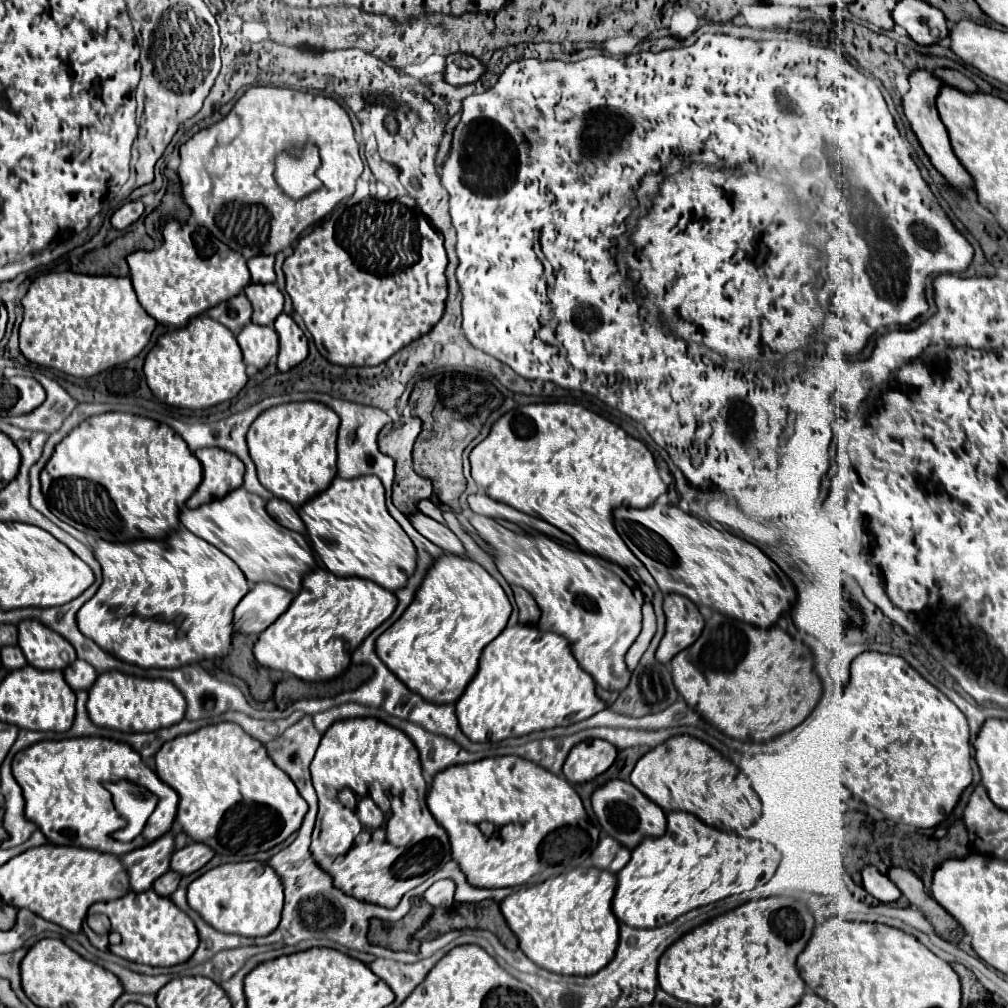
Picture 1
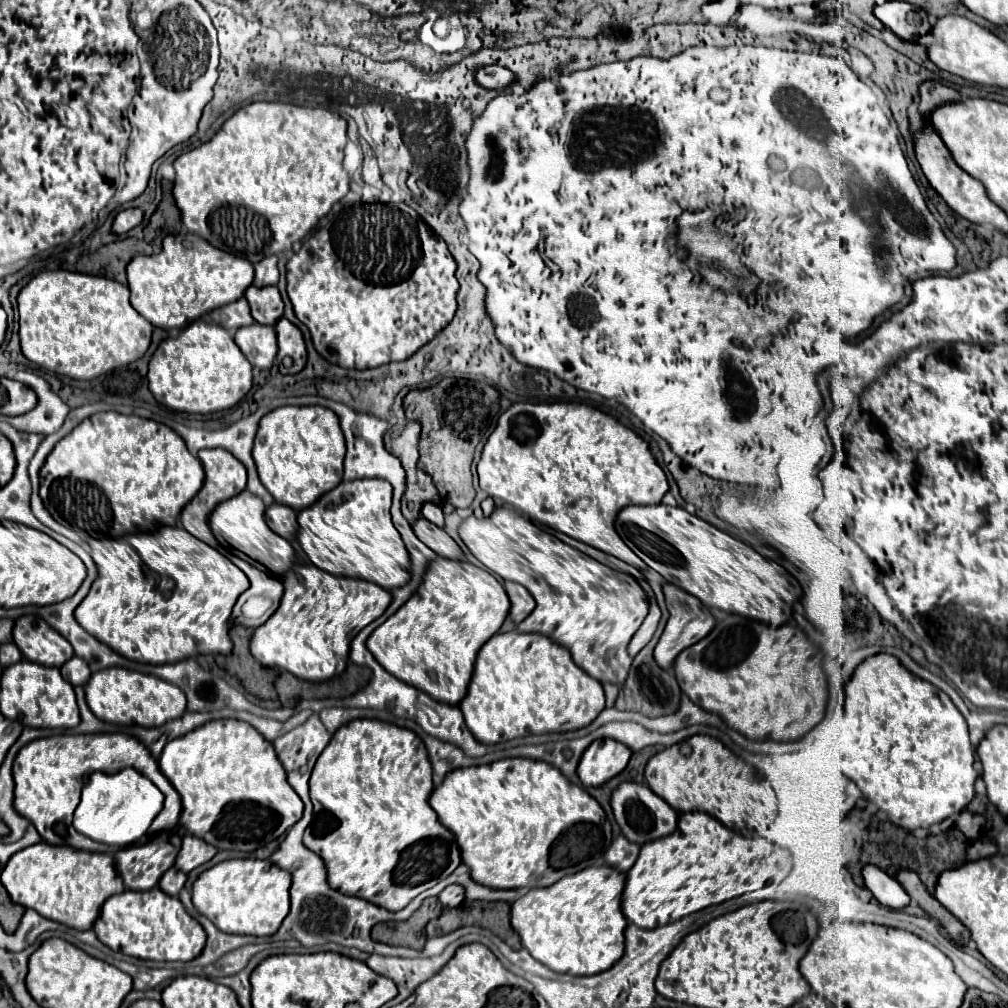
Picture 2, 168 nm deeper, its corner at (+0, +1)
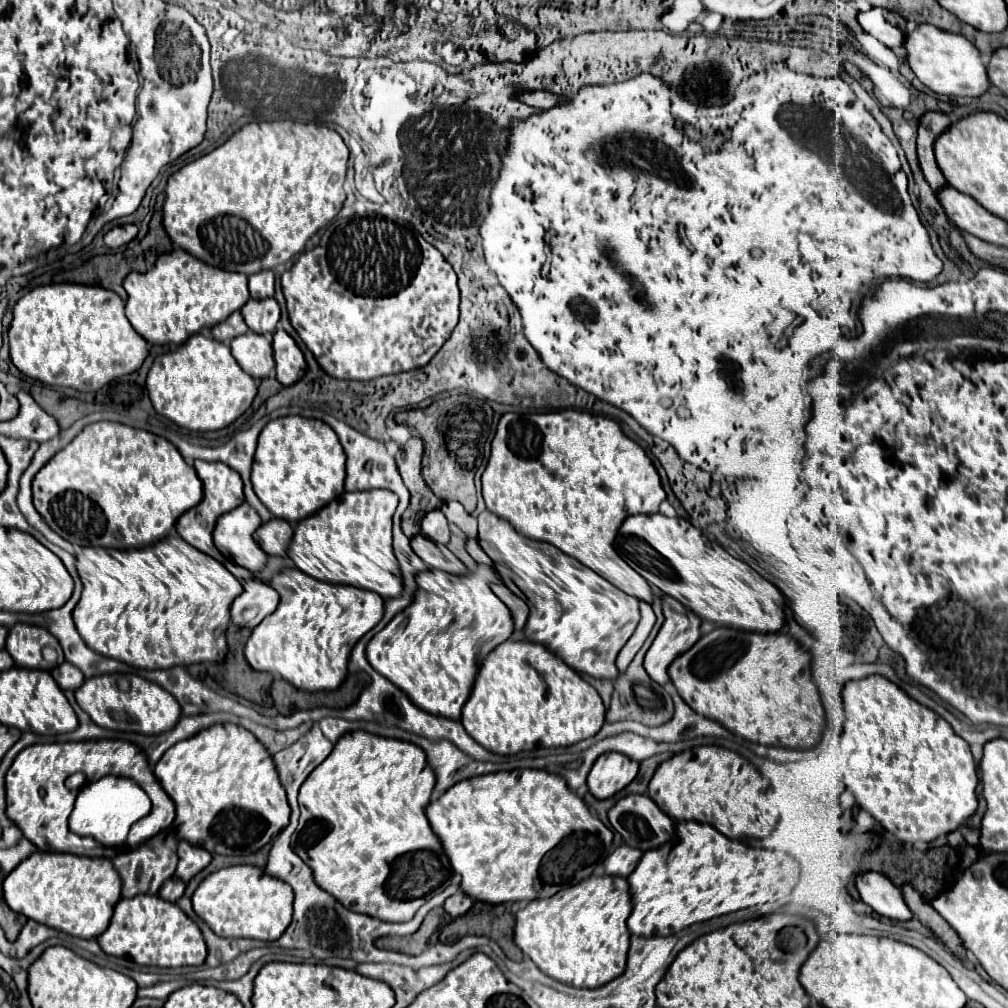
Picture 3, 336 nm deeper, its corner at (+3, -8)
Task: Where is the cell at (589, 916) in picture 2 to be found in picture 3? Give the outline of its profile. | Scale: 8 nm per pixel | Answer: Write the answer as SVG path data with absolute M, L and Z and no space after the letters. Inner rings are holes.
M591 875L581 883L559 891L555 897L531 901L523 907L515 919L515 943L517 947L549 977L573 985L573 987L601 987L625 971L627 949L629 949L629 931L627 931L627 917L631 913L631 897L629 897L629 883L623 877L609 877L609 875Z

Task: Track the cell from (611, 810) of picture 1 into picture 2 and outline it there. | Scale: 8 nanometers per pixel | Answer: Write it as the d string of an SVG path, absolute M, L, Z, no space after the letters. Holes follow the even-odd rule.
M622 782L614 790L610 804L612 804L618 826L622 828L622 834L630 842L646 844L646 842L658 840L658 838L676 830L678 812L674 808L670 808L660 796L656 796L648 786L642 786L642 784L636 784L636 782Z

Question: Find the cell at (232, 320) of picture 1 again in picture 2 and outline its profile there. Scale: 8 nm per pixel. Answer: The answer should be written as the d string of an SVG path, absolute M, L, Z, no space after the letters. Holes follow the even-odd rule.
M240 298L234 304L226 304L214 312L210 312L210 318L216 324L220 324L222 328L226 328L228 332L234 332L242 326L250 326L256 322L250 314L250 306L248 306L246 298Z

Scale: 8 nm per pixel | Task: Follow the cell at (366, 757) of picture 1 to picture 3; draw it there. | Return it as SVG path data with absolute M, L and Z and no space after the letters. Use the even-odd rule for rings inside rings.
M367 731L347 733L301 785L301 819L291 847L313 869L315 883L343 903L343 907L381 921L409 921L415 911L435 893L443 891L453 877L453 867L443 845L425 817L433 787L435 773L417 745L377 737Z

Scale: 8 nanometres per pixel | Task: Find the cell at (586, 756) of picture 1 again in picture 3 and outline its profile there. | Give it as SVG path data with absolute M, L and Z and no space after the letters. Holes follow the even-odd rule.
M603 753L597 757L589 771L587 777L589 793L597 799L607 799L621 791L625 785L629 785L637 771L639 763L635 763L633 759L621 753Z

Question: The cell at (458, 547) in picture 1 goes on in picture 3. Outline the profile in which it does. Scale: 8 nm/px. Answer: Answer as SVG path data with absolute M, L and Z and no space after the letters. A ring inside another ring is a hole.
M419 533L411 539L411 547L429 567L441 569L445 573L455 573L455 575L467 573L467 567L445 545L439 545L439 543L427 539L427 535L423 535L423 533Z

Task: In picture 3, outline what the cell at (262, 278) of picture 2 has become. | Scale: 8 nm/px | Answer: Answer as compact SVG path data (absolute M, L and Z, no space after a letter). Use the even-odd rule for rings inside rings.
M259 271L249 277L249 291L253 299L267 299L275 295L275 271Z

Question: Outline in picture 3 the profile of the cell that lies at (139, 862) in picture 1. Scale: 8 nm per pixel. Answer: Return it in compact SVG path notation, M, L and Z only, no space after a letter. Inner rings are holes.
M171 829L157 833L155 837L151 837L149 841L145 841L143 845L139 845L137 849L119 853L113 857L113 867L117 869L121 881L123 881L123 897L133 897L139 893L147 893L147 895L157 895L159 887L173 877L175 867L177 867L177 843L179 839L175 837L175 833Z

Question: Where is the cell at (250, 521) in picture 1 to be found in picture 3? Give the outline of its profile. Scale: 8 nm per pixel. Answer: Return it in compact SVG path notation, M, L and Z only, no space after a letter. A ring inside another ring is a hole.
M241 503L235 507L235 511L229 511L227 515L219 517L219 523L213 531L213 541L219 549L225 549L237 565L261 571L267 565L269 555L257 547L253 533L261 525L261 517L255 513L255 509L247 503Z

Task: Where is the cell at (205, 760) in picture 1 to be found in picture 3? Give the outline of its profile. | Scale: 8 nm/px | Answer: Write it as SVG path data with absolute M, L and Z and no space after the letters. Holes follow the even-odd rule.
M213 725L199 731L191 739L179 741L159 759L159 763L155 765L155 777L177 807L177 817L173 821L175 835L207 849L209 853L251 855L265 847L289 823L291 807L279 783L273 757L247 729L239 725Z

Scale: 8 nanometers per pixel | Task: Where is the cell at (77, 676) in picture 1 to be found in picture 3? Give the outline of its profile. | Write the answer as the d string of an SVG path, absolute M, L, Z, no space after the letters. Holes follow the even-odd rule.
M63 663L63 665L55 667L55 669L51 671L51 675L53 675L53 679L59 683L59 687L61 687L63 691L67 691L67 689L75 691L75 689L79 689L79 685L83 685L83 681L85 681L83 673L81 673L77 667L69 665L69 663Z

